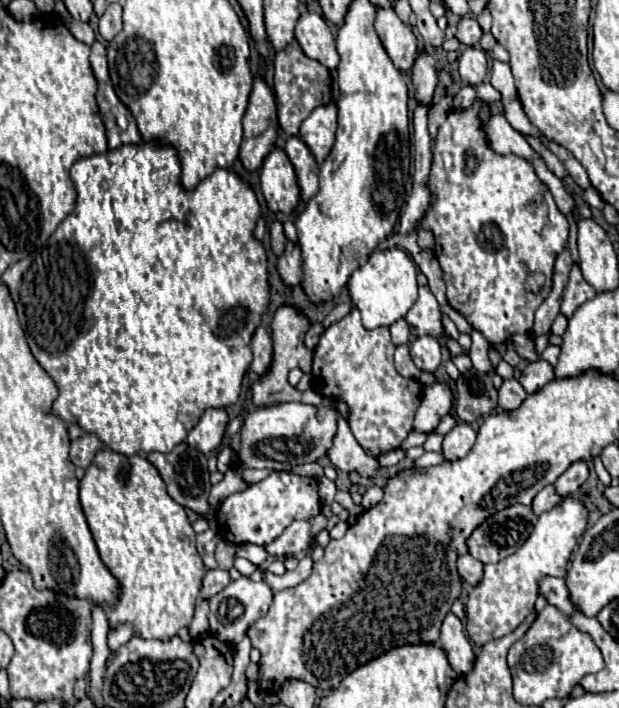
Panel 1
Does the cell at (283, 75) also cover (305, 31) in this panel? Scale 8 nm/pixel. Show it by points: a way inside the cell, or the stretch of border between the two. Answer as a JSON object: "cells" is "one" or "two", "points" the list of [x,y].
{"cells":"two","points":[[295,40],[298,41],[302,51],[310,59],[321,62],[331,72]]}

